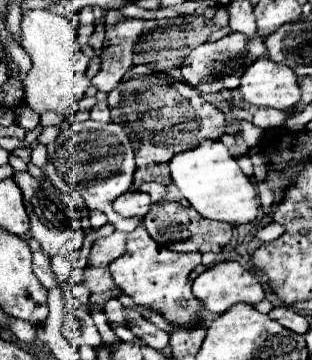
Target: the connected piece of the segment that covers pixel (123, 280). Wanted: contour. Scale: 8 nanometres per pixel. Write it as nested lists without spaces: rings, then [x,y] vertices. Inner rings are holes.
[[[136,226],[132,232],[128,232],[126,238],[126,252],[112,260],[108,264],[108,270],[114,278],[114,282],[122,288],[124,294],[132,296],[136,304],[144,306],[150,312],[162,314],[170,326],[188,326],[188,322],[200,322],[200,302],[196,302],[192,290],[190,290],[190,282],[188,282],[188,274],[200,264],[202,254],[200,252],[188,252],[188,254],[178,254],[172,252],[170,248],[158,244],[152,240],[152,236],[144,230],[144,226]]]

